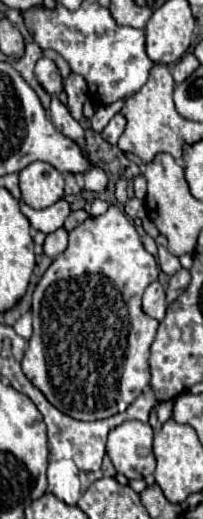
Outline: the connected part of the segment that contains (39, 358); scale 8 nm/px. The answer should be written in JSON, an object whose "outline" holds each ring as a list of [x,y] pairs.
{"outline":[[[112,205],[104,215],[100,217],[88,217],[82,225],[78,225],[76,229],[70,231],[70,241],[68,241],[68,247],[64,253],[60,253],[52,265],[46,269],[44,277],[40,279],[40,283],[36,285],[34,289],[34,297],[32,297],[32,317],[34,317],[34,333],[32,337],[28,339],[28,347],[26,347],[26,353],[24,353],[24,359],[22,359],[22,371],[24,375],[46,395],[46,399],[62,413],[78,419],[78,421],[96,421],[96,419],[106,419],[106,417],[112,417],[116,413],[122,413],[140,393],[142,389],[150,383],[150,369],[148,369],[148,357],[150,357],[150,345],[156,337],[156,331],[158,331],[158,321],[148,317],[144,311],[142,311],[142,305],[140,305],[140,299],[142,299],[142,293],[144,289],[156,281],[158,277],[158,265],[156,265],[156,259],[144,249],[142,245],[142,239],[136,231],[136,227],[128,221],[128,217],[124,215],[124,211],[116,205]]]}

